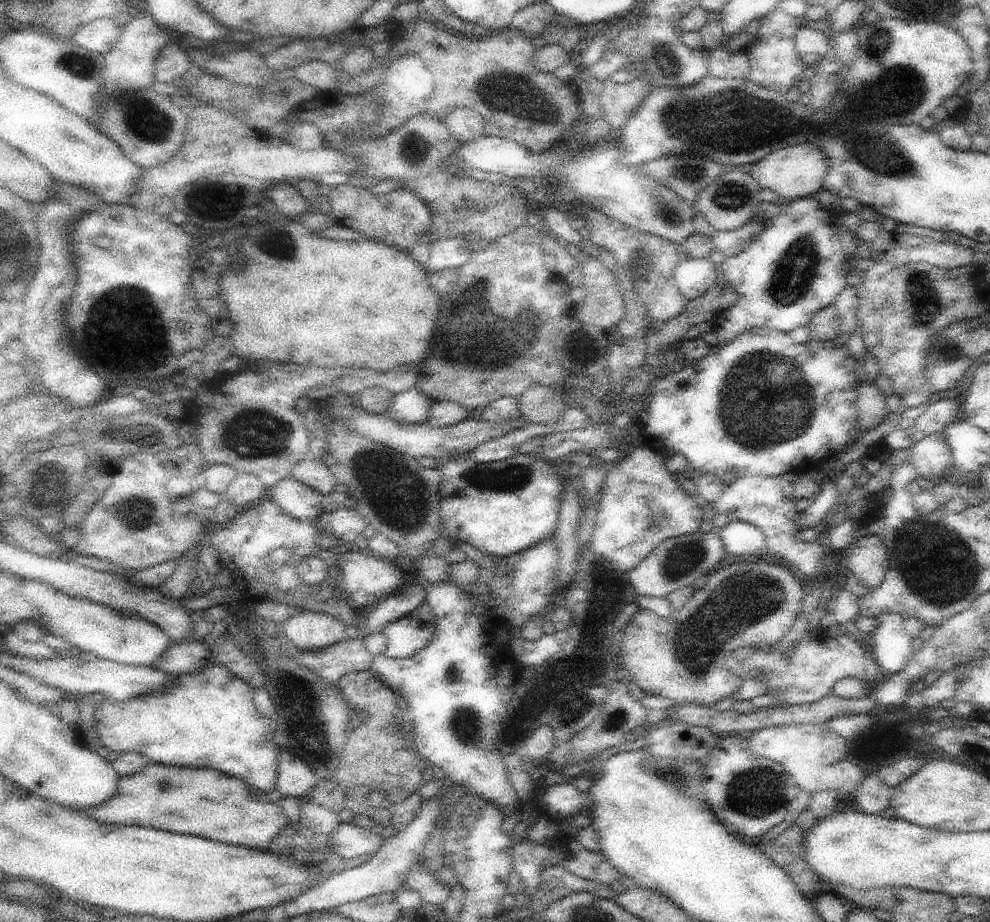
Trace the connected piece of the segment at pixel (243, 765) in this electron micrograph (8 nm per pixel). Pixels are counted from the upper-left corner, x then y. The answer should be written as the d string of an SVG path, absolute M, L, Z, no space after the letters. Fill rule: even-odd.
M208 662L206 668L192 674L178 675L179 681L172 690L134 698L132 702L120 704L102 699L95 710L96 732L102 745L110 752L126 754L142 753L154 764L180 766L180 768L210 768L234 776L264 794L277 789L280 749L276 746L276 722L264 718L254 706L256 690L240 678L230 674L226 666Z

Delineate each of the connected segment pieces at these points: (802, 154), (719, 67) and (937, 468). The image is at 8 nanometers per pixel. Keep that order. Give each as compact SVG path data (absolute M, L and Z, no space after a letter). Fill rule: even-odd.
M802 142L780 149L764 156L756 165L747 166L749 174L758 182L763 190L771 190L778 194L783 202L798 200L806 196L816 195L824 186L824 178L828 176L828 156L820 146L812 142Z
M725 44L709 54L707 66L714 78L747 79L750 75L750 62L745 49L730 52Z
M944 430L928 434L922 440L915 439L912 446L912 462L917 476L939 481L944 471L953 465L952 448L944 438Z

